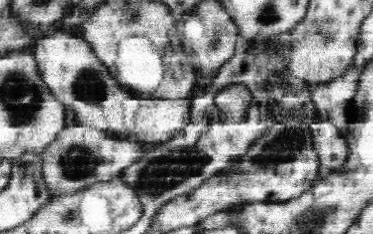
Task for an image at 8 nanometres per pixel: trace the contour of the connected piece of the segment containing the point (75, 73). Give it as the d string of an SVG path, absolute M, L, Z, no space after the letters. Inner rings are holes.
M56 29L39 37L31 49L44 82L78 123L117 135L117 139L161 143L168 142L190 121L188 99L147 97L121 85L91 44L77 32Z

